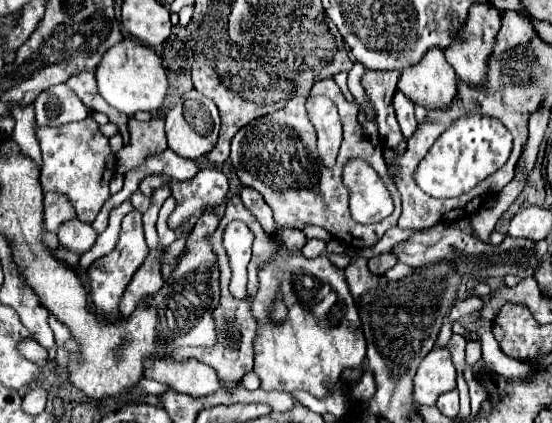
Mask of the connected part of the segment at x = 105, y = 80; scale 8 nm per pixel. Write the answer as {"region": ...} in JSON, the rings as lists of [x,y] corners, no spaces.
{"region":[[[124,38],[118,46],[112,46],[104,54],[96,70],[96,80],[98,80],[98,92],[102,94],[102,98],[120,114],[126,114],[126,116],[134,116],[140,110],[150,114],[160,110],[168,92],[168,78],[160,64],[160,58],[152,48],[140,44],[134,38]]]}

